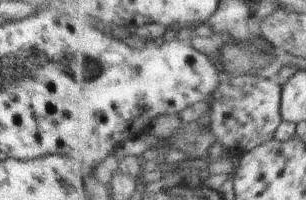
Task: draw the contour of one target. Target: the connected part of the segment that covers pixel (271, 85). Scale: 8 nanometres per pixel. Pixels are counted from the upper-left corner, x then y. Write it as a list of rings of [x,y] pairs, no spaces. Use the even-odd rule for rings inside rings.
[[[226,75],[223,86],[215,92],[215,108],[212,108],[207,120],[217,142],[231,150],[241,150],[243,154],[275,139],[278,128],[285,122],[282,92],[283,86],[273,78]]]

